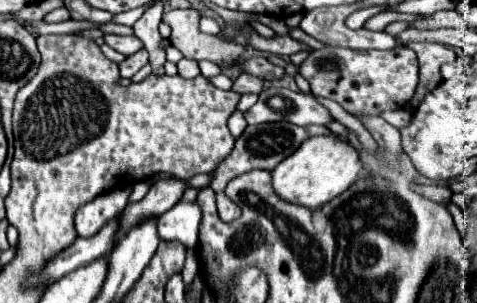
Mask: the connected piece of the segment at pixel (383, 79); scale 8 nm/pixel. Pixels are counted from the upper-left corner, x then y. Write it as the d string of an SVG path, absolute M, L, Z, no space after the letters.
M326 46L308 56L308 60L300 66L300 74L310 82L314 96L334 100L348 114L356 118L366 118L366 116L380 116L386 110L398 110L410 102L418 86L418 60L416 54L406 46L398 46L394 48L394 52L354 52L350 48Z

